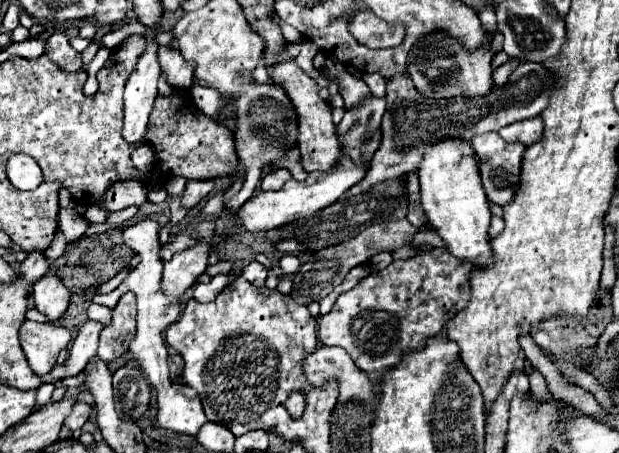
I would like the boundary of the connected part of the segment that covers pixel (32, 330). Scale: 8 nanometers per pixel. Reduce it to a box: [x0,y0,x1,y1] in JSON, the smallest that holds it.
[19,319,71,377]

